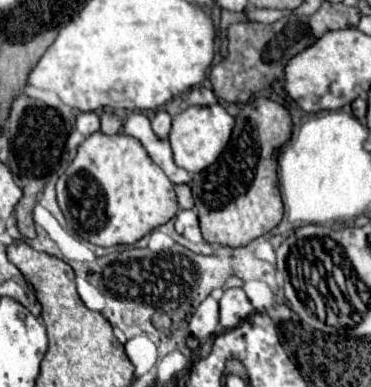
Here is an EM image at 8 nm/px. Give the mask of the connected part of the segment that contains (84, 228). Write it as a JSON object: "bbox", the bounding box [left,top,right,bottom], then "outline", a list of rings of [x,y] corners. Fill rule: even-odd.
{"bbox":[57,131,179,247],"outline":[[[101,131],[89,135],[77,149],[75,159],[67,167],[59,187],[57,203],[69,223],[69,227],[85,241],[113,247],[113,245],[135,245],[143,235],[153,231],[159,225],[165,225],[175,217],[179,205],[173,191],[173,183],[167,181],[167,175],[147,157],[147,151],[139,141],[127,135],[103,135]]]}

